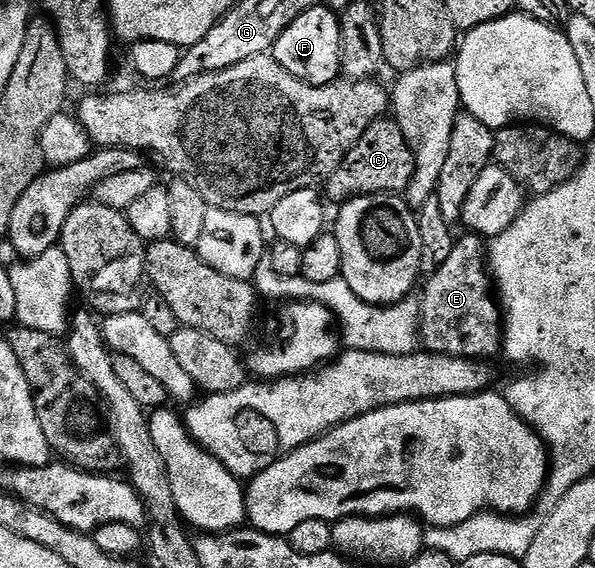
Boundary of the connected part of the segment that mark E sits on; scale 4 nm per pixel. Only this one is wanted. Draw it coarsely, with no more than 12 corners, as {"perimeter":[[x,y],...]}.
{"perimeter":[[436,195],[418,211],[432,273],[419,344],[483,362],[502,349],[485,238],[454,246]]}

